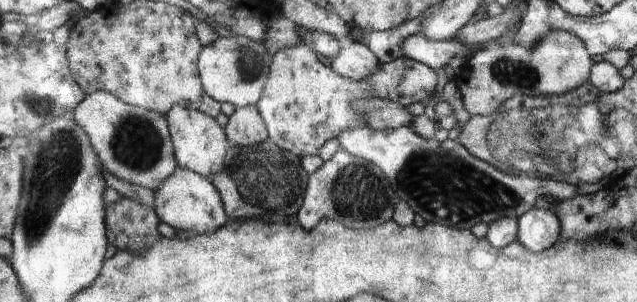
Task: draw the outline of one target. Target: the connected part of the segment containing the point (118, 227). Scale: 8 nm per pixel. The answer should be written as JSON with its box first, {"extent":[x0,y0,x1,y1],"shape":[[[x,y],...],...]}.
{"extent":[107,198,161,253],"shape":[[[121,198],[107,205],[107,231],[110,245],[117,251],[129,250],[142,253],[161,238],[158,224],[161,222],[152,206],[130,198]]]}

